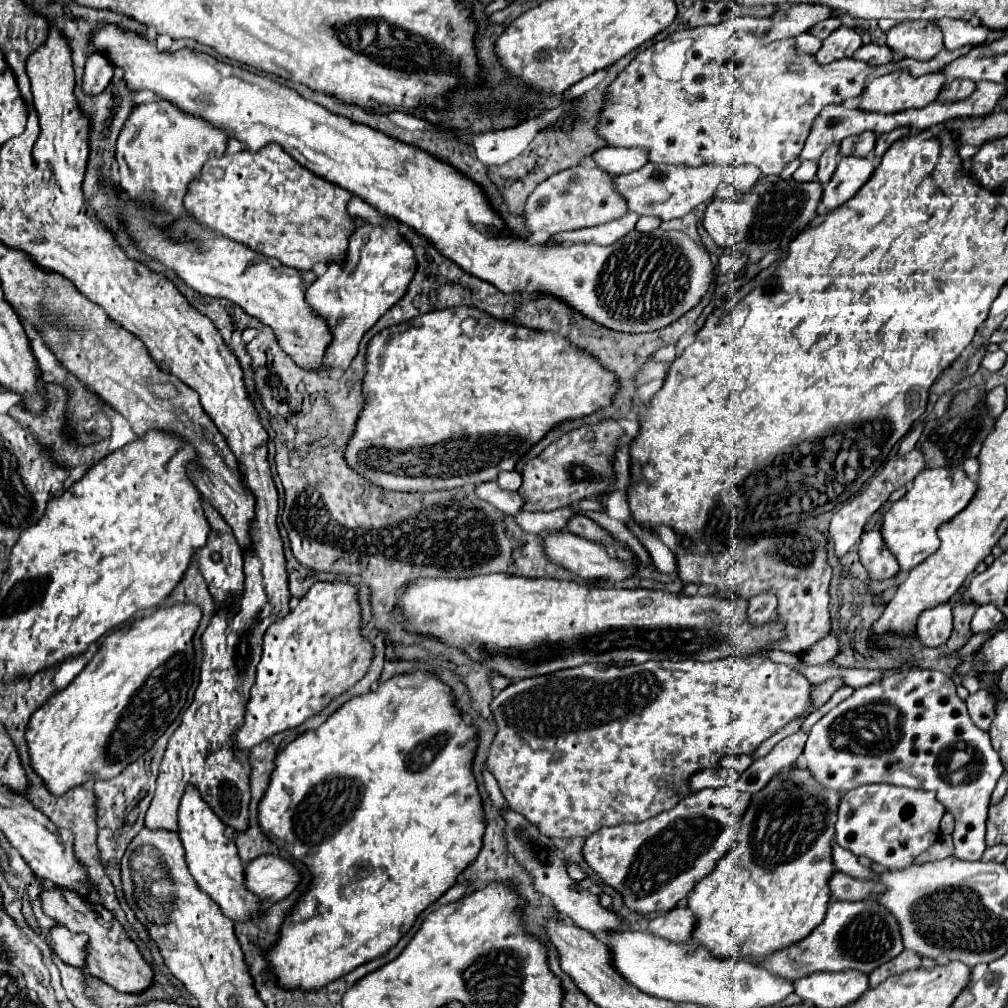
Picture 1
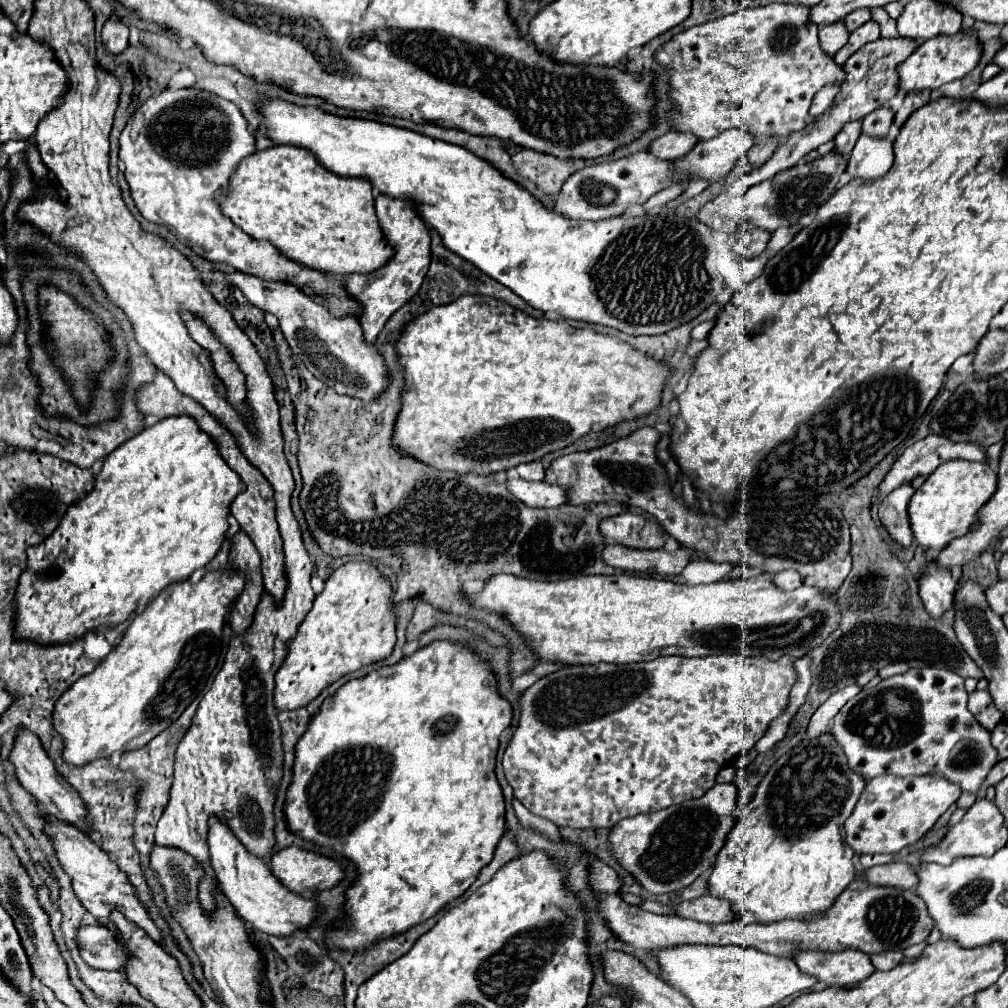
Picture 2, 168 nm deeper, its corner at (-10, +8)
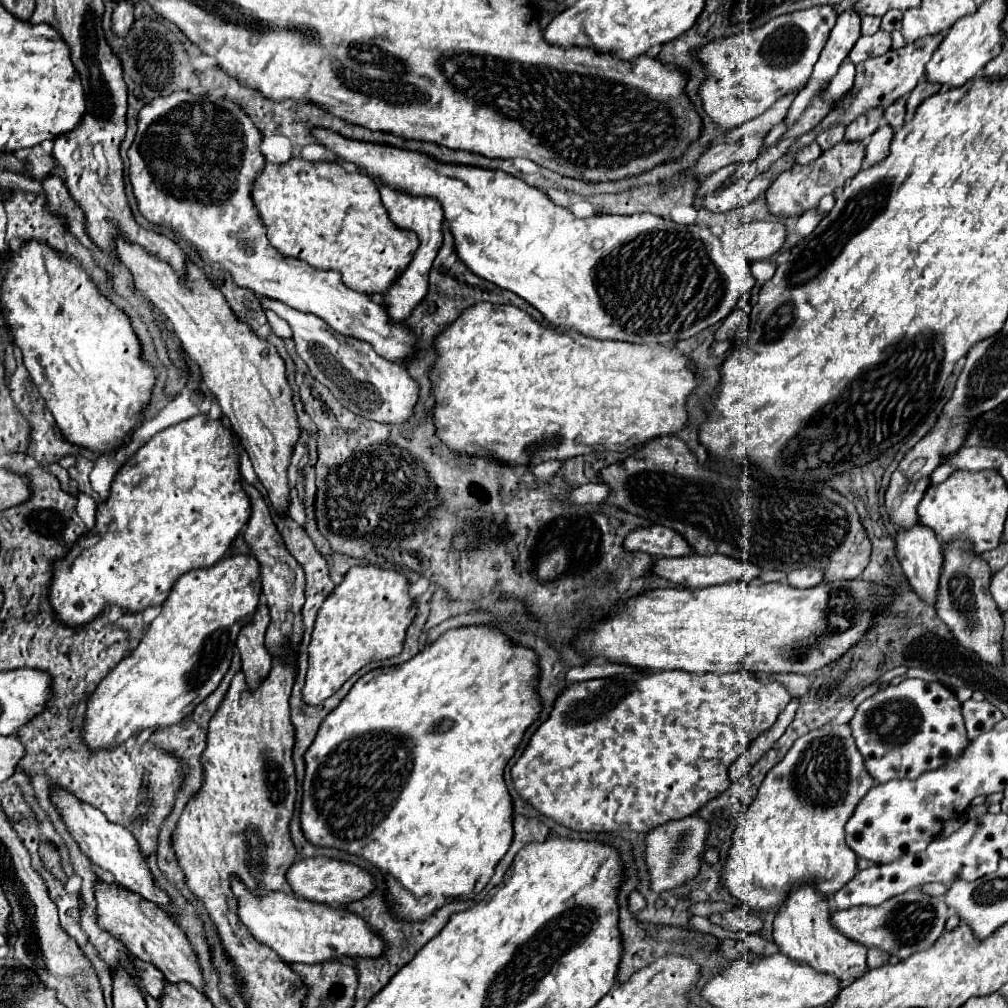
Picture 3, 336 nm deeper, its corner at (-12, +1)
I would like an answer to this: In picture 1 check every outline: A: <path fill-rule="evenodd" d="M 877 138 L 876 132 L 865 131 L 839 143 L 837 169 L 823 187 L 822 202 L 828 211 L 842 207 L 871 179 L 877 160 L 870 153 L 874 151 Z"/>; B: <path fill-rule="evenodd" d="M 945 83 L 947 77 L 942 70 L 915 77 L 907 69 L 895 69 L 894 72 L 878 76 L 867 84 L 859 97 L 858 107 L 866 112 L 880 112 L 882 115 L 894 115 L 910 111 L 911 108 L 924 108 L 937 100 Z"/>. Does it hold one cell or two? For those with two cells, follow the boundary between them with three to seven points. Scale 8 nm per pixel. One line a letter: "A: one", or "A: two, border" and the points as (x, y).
A: two, border (870, 156), (842, 155), (840, 157)
B: one

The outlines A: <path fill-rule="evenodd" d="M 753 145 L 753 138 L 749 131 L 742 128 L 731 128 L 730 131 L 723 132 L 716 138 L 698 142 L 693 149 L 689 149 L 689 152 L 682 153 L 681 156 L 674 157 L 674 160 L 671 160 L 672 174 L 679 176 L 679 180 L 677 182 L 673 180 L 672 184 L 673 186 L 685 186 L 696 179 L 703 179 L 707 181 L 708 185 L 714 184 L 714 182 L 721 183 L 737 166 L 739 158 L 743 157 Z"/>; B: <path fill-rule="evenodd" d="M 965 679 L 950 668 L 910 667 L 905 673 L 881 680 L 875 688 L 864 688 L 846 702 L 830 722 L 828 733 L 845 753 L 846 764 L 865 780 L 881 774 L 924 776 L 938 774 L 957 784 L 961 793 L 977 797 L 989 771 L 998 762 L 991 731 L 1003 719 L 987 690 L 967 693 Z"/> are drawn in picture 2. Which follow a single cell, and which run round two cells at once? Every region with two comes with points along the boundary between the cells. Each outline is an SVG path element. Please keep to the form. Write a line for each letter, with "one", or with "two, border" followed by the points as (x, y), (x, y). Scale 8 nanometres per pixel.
A: one
B: two, border (969, 693), (967, 708), (990, 731)

